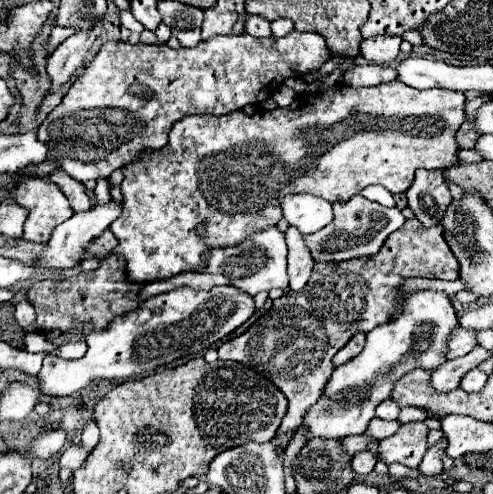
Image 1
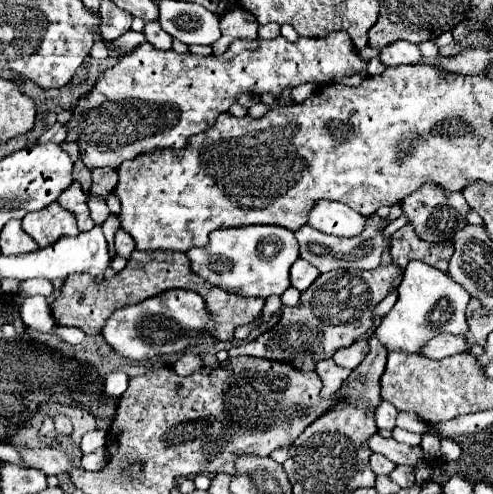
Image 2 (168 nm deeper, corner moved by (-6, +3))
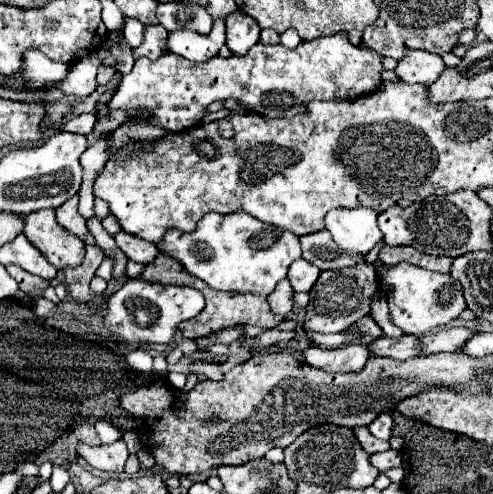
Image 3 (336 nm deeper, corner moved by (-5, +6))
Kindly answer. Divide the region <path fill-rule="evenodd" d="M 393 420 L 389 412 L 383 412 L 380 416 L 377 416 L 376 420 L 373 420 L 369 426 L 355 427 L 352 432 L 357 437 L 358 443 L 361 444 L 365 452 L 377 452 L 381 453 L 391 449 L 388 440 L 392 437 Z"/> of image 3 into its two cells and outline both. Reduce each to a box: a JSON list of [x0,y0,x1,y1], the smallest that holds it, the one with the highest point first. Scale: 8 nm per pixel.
[[367,412,393,441],[352,426,391,453]]

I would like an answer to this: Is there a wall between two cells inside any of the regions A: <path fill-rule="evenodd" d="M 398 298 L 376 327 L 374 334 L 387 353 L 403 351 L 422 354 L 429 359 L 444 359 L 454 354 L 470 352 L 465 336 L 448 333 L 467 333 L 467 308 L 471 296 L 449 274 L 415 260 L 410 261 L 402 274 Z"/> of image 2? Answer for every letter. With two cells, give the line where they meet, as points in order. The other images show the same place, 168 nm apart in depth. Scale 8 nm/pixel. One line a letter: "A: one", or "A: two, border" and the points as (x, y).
A: two, border (447, 334), (436, 334), (421, 349), (421, 353)

